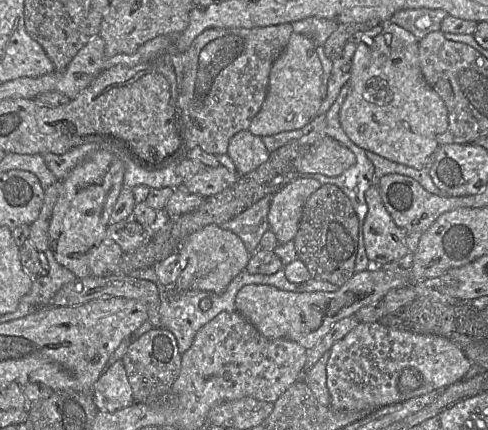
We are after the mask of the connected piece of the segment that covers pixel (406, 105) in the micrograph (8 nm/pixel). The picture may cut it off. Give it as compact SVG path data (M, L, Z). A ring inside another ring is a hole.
M384 23L382 32L357 45L352 59L349 93L340 110L340 122L359 146L391 161L420 168L439 145L439 135L449 124L448 109L437 92L426 81L419 60L419 40L409 31Z

